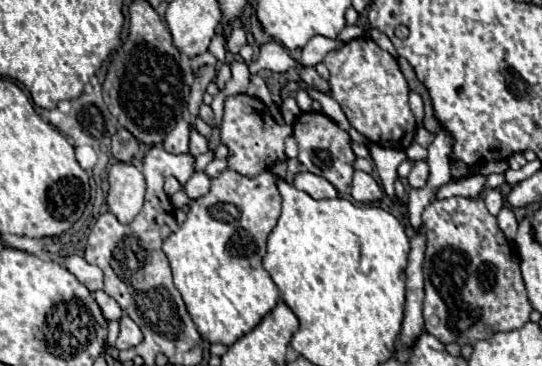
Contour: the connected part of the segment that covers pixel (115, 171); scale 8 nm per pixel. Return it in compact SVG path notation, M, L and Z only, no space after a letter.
M115 163L109 169L109 195L107 205L111 213L129 223L141 211L145 197L145 177L131 163Z

